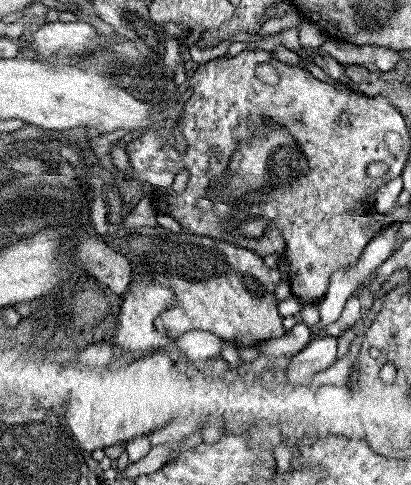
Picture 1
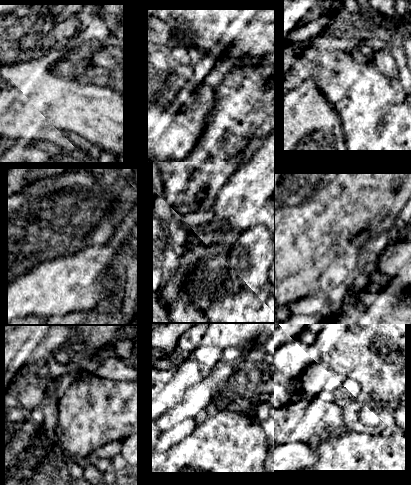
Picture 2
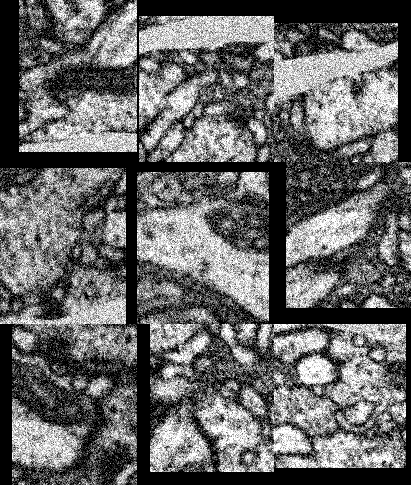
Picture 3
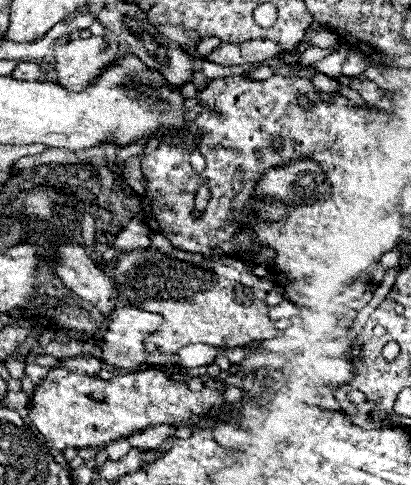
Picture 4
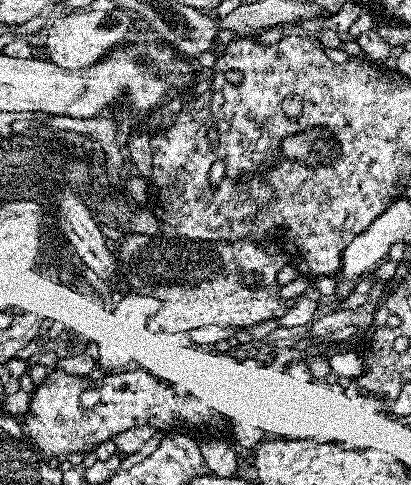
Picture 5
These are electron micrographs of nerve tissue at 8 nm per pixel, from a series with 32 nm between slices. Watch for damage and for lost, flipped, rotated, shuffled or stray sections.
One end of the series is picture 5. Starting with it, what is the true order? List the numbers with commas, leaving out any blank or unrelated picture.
5, 4, 1, 2, 3

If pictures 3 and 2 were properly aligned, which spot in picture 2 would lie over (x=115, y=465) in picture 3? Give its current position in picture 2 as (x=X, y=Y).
(x=241, y=140)

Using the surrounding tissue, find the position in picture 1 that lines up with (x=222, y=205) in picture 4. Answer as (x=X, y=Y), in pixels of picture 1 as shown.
(x=202, y=184)

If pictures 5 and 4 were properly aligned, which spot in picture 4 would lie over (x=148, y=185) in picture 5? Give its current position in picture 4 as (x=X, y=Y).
(x=139, y=199)

